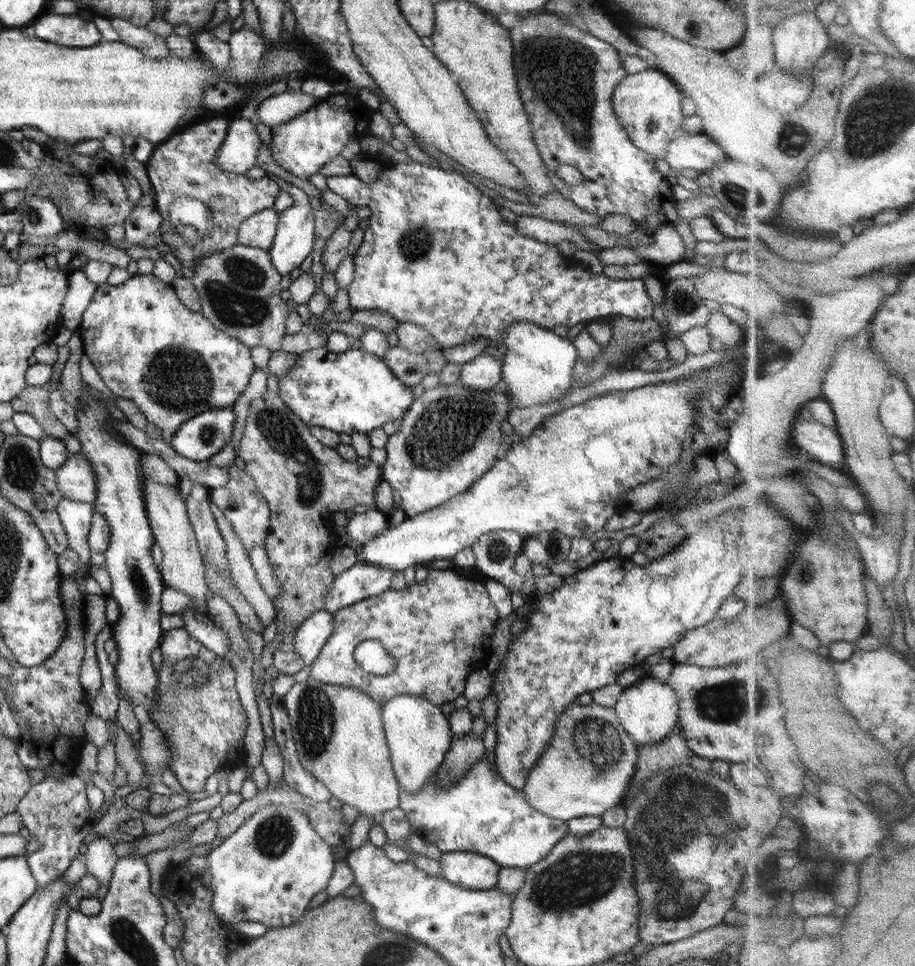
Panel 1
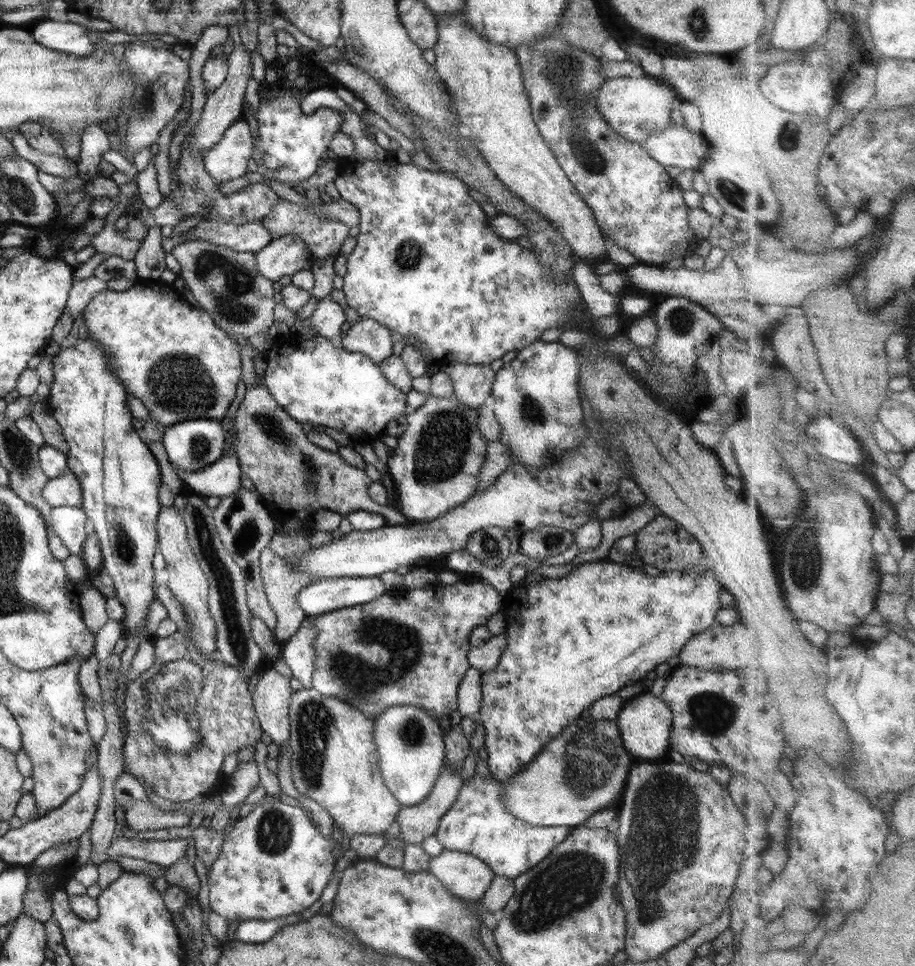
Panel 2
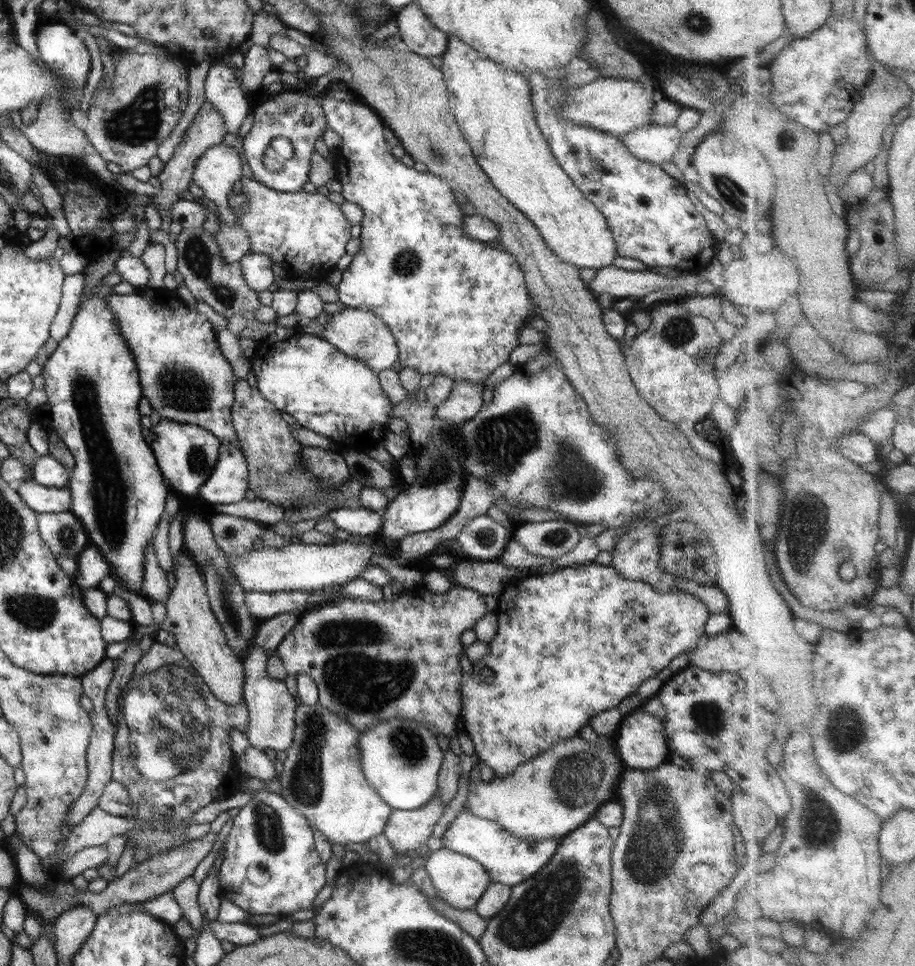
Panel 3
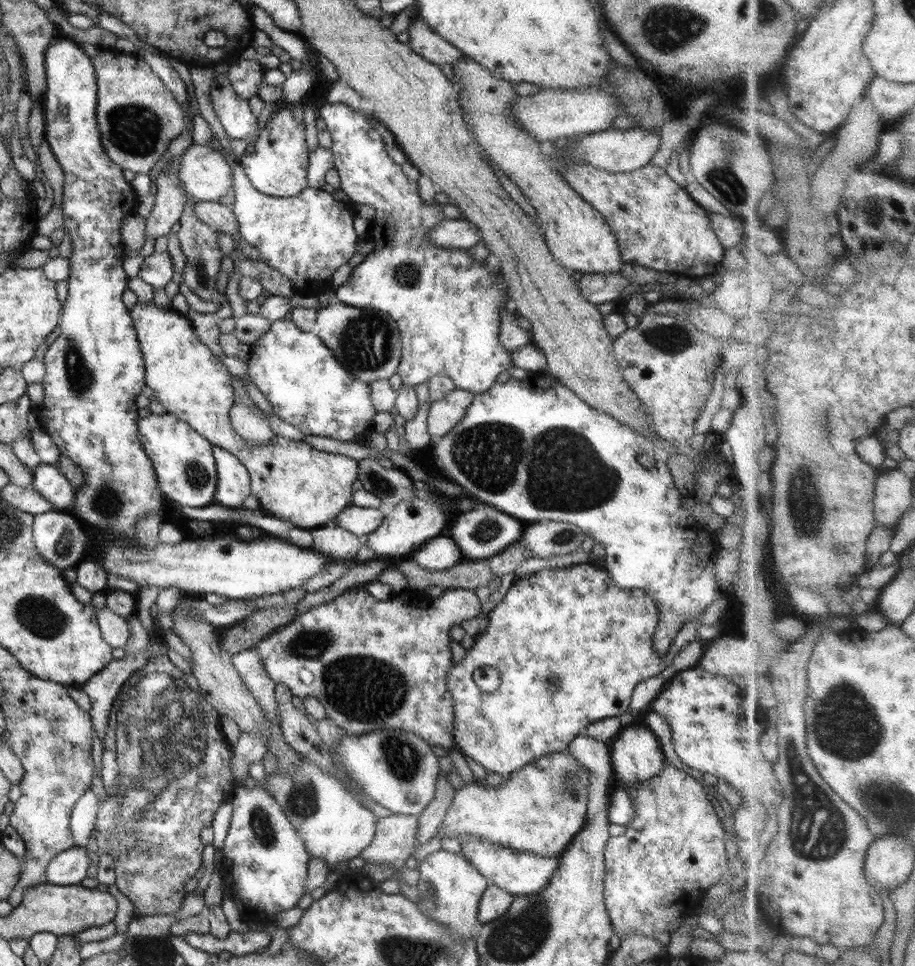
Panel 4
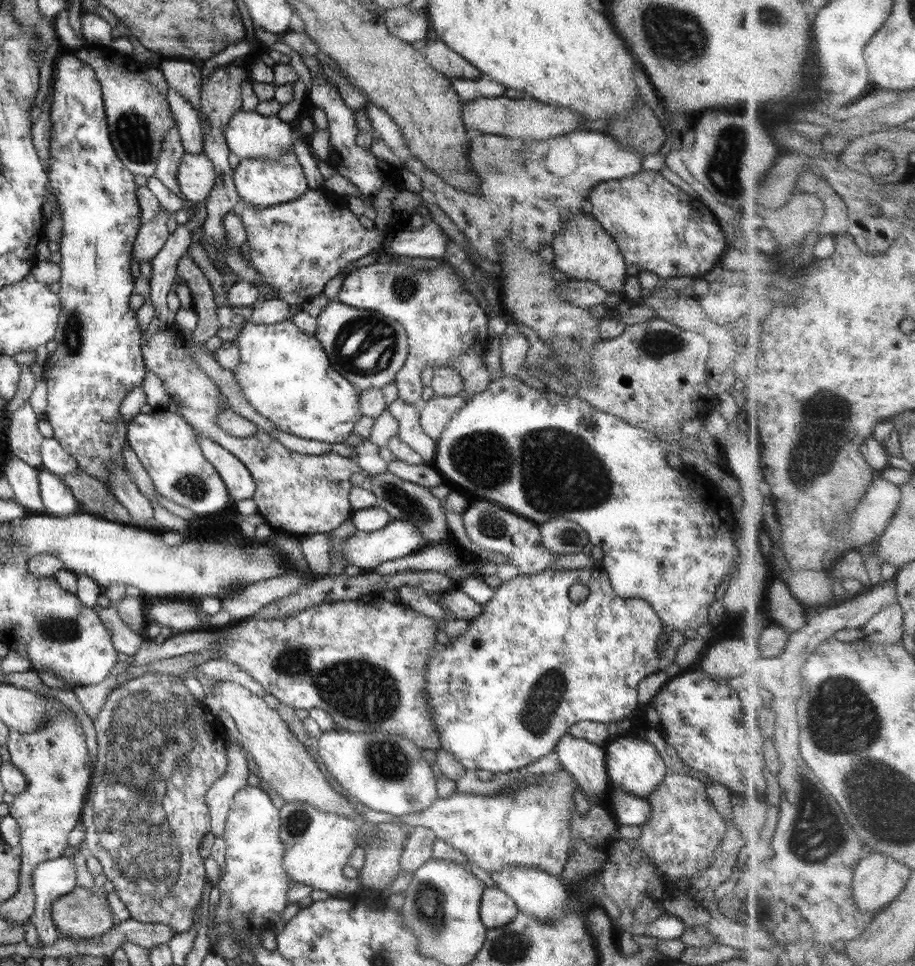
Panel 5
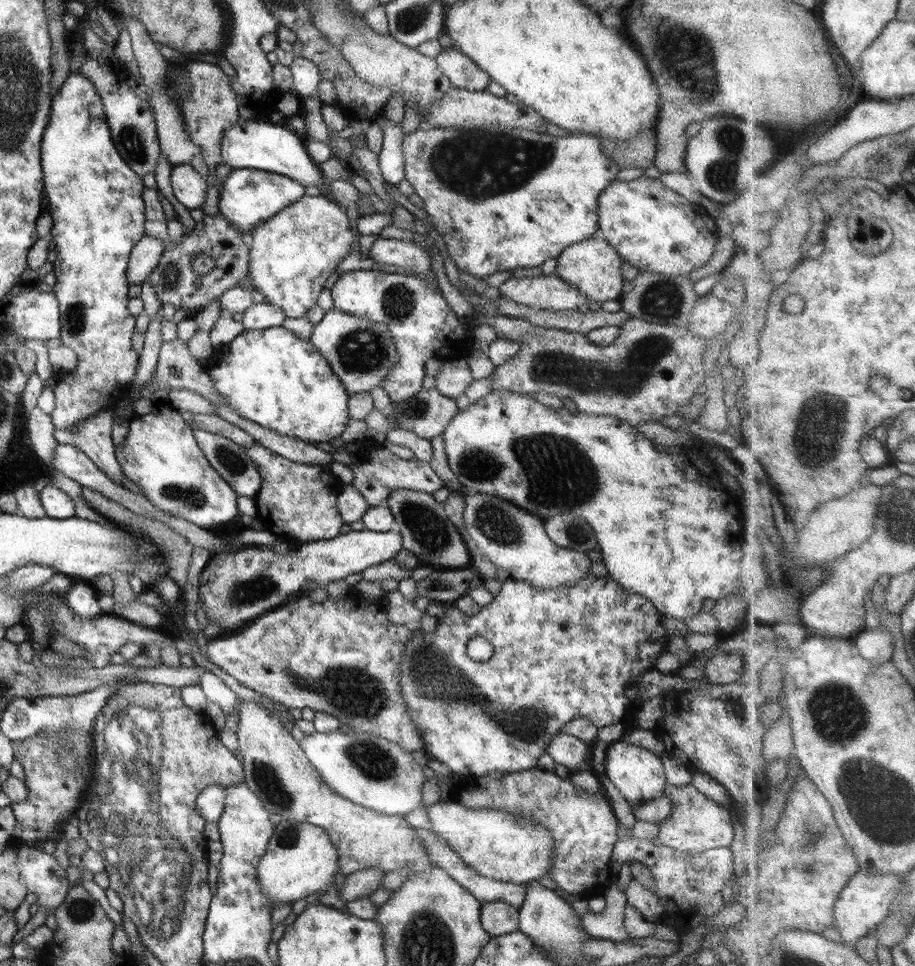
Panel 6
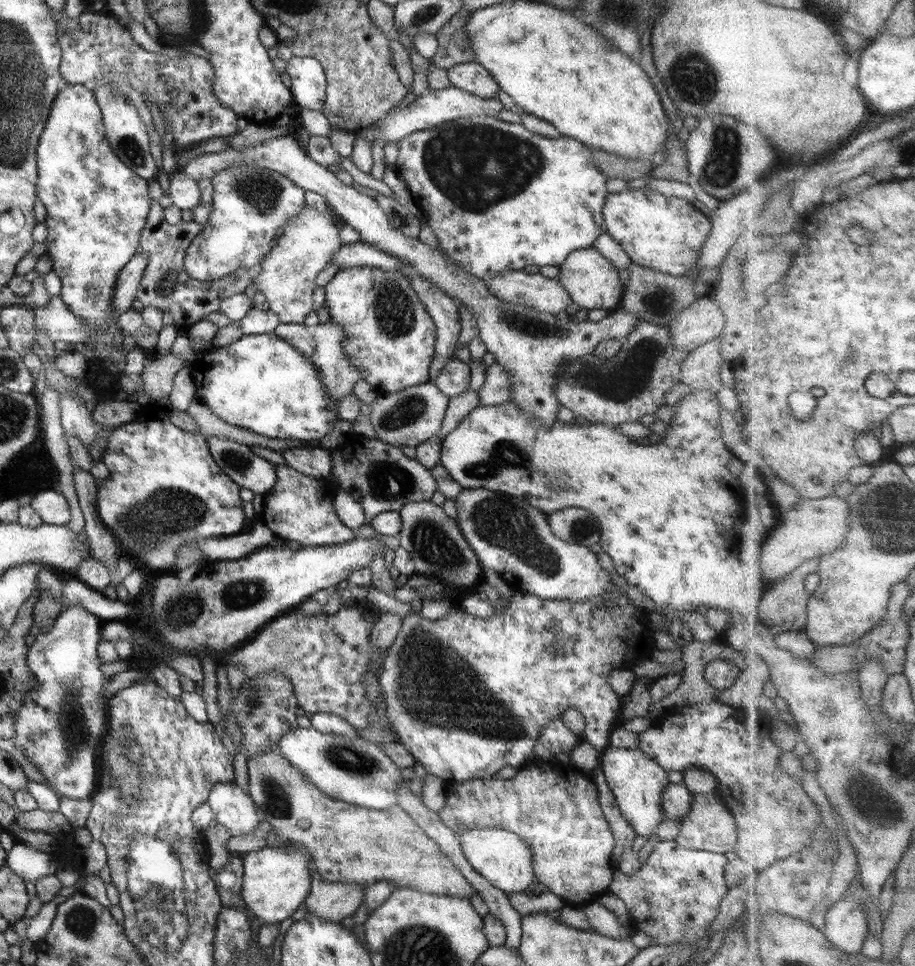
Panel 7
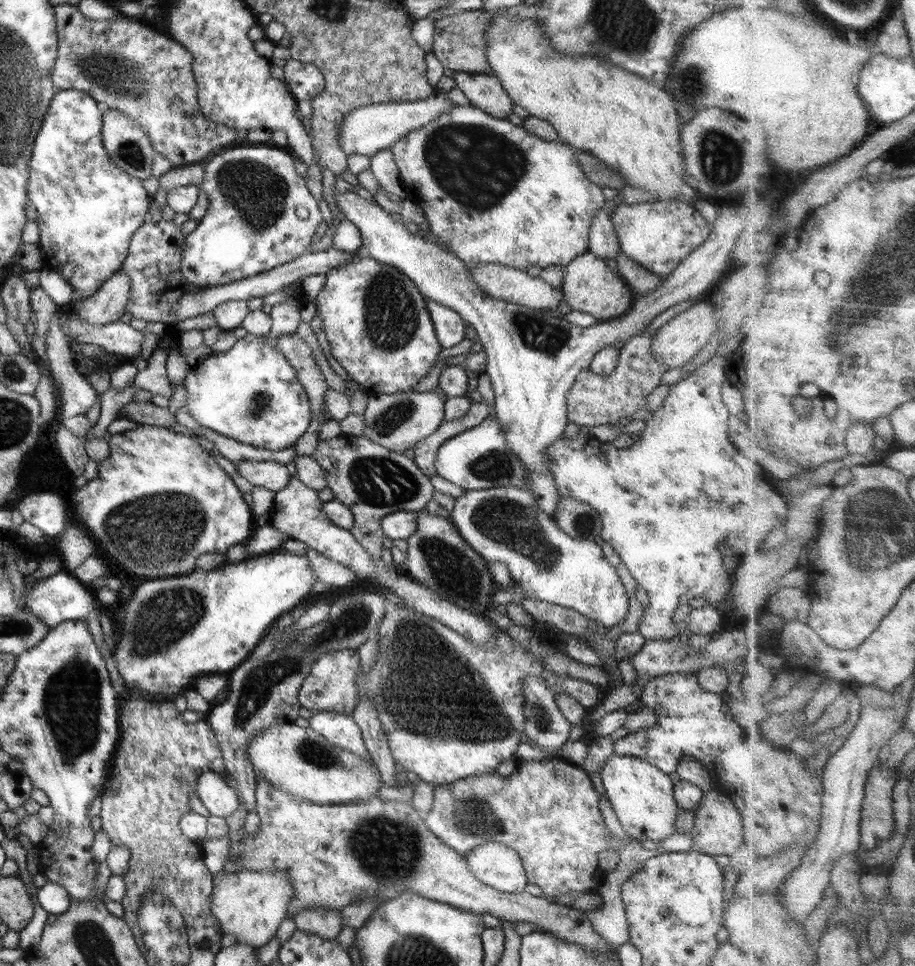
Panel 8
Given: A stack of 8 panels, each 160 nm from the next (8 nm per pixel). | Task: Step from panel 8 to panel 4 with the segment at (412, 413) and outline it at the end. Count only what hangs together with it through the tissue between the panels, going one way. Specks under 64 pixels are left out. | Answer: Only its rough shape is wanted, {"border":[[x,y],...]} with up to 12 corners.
{"border":[[456,388],[432,402],[426,420],[432,438],[448,434],[473,403]]}

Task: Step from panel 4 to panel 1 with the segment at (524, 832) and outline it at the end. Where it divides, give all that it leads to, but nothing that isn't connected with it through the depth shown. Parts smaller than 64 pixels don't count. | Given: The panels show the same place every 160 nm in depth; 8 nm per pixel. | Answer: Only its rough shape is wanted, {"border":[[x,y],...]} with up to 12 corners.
{"border":[[574,702],[521,791],[553,819],[624,800],[638,749],[613,708]]}

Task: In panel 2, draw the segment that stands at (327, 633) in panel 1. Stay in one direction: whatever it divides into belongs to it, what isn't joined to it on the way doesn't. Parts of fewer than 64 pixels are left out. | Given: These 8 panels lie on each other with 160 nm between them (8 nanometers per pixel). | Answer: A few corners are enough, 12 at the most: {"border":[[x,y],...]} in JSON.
{"border":[[312,617],[282,646],[282,660],[313,687],[316,630]]}

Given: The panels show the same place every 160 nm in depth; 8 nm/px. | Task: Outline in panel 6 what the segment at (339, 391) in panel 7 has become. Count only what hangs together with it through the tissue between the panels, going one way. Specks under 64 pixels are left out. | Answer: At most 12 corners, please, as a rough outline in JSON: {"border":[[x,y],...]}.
{"border":[[336,307],[309,341],[350,394],[399,359],[387,324]]}

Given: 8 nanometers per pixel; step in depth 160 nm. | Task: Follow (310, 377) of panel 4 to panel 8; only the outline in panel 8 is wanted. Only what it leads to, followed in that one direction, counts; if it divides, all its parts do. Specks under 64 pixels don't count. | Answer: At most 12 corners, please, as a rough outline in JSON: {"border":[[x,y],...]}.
{"border":[[246,333],[191,367],[186,412],[259,449],[312,421],[295,368]]}

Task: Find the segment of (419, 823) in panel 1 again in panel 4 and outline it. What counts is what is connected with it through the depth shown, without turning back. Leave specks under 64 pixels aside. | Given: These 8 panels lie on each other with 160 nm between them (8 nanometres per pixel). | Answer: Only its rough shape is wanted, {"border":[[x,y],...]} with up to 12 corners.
{"border":[[468,835],[463,854],[490,883],[535,895],[558,857]]}

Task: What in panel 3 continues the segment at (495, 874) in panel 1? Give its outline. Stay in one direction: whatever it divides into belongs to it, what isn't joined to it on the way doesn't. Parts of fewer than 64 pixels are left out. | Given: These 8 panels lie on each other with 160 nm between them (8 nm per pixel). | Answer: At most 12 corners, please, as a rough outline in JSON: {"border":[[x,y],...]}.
{"border":[[444,847],[423,868],[436,895],[474,909],[491,876],[477,860]]}

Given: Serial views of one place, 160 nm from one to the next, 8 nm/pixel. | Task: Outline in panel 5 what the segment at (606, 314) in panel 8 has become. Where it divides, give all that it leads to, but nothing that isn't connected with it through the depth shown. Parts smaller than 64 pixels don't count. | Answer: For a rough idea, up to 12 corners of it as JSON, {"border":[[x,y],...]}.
{"border":[[590,214],[567,220],[551,242],[569,279],[622,292],[630,266]]}

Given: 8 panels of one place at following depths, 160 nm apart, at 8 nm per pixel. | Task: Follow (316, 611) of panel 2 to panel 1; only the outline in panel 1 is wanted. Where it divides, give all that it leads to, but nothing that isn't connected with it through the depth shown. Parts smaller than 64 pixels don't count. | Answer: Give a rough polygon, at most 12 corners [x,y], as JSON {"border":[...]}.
{"border":[[358,561],[335,576],[333,613],[390,589],[396,571]]}

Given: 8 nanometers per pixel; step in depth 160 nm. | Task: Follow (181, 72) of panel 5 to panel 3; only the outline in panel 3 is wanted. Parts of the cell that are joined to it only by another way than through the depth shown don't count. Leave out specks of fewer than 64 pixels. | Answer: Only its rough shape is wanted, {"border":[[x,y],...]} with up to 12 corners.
{"border":[[242,176],[251,252],[325,279],[350,222],[324,194]]}

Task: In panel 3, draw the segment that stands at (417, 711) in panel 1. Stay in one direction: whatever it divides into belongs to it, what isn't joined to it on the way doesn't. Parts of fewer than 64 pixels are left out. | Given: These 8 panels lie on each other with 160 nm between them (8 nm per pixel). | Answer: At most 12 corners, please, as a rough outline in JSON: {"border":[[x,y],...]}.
{"border":[[417,720],[359,736],[360,768],[393,809],[436,796],[443,760]]}

